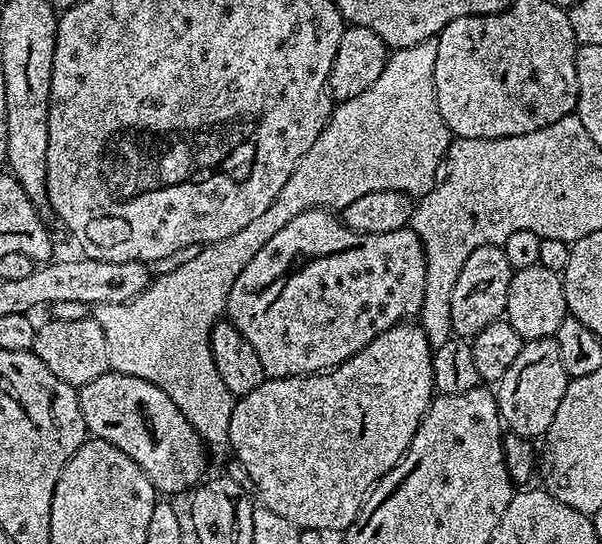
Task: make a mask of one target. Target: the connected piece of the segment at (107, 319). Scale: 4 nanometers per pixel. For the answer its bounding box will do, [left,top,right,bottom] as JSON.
[95,41,451,462]

